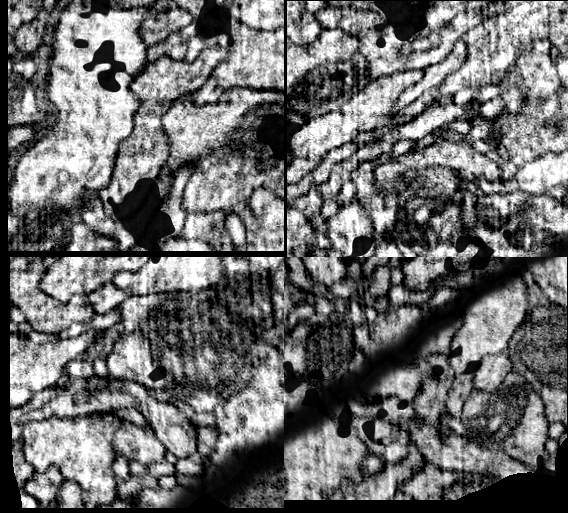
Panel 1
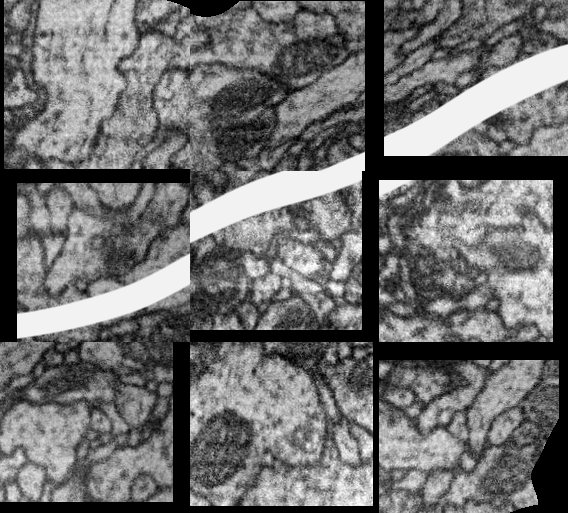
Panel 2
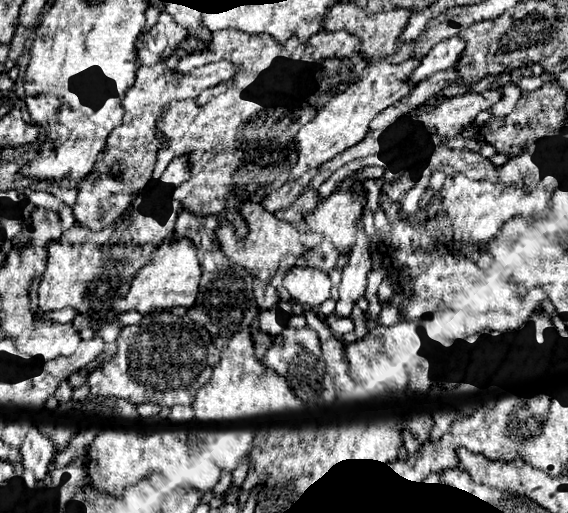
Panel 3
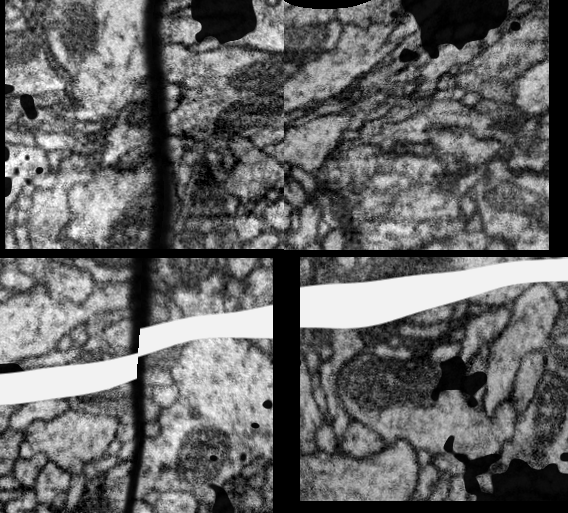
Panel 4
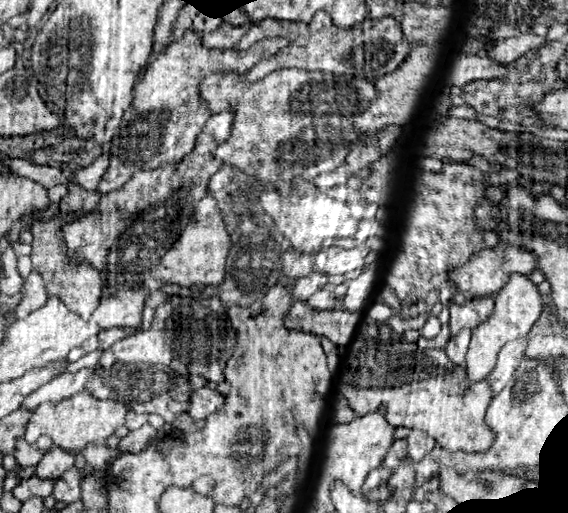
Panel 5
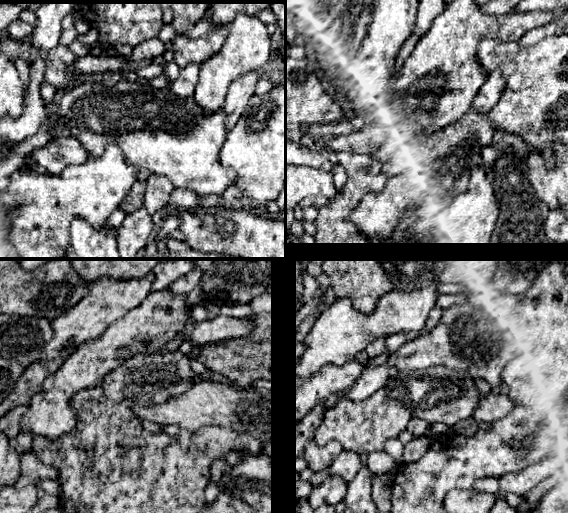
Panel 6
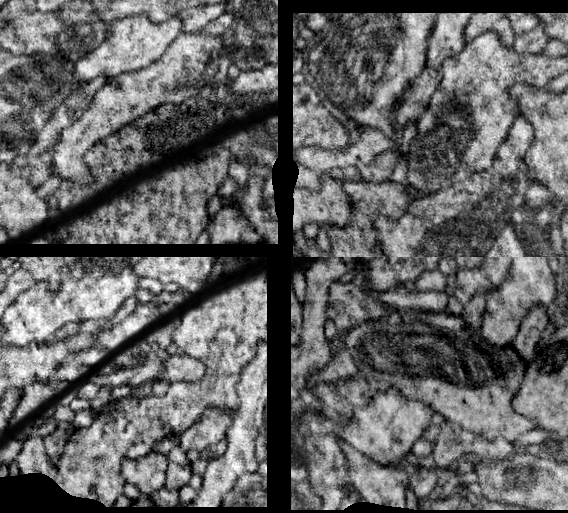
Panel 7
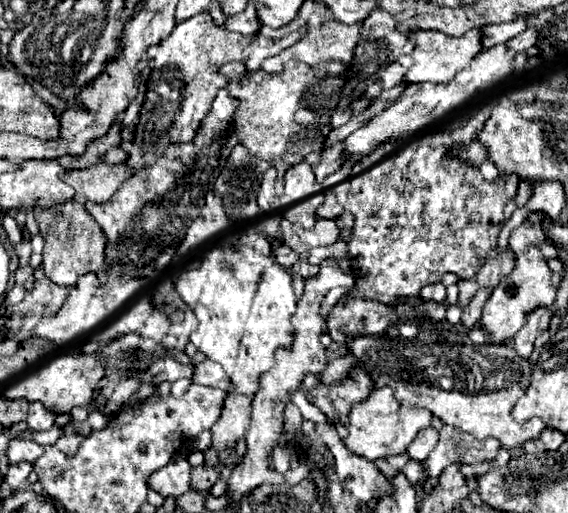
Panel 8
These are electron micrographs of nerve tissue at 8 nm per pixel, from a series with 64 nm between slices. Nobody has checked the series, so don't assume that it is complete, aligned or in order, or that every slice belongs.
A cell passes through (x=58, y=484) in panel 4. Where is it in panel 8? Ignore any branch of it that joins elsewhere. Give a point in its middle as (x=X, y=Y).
(x=39, y=419)

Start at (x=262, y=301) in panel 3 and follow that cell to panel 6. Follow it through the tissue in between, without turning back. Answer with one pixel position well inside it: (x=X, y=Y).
(x=559, y=228)

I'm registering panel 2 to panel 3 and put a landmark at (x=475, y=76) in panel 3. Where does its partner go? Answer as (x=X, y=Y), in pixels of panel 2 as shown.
(x=482, y=30)

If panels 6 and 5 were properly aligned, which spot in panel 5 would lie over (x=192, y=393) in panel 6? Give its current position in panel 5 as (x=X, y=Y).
(x=460, y=130)

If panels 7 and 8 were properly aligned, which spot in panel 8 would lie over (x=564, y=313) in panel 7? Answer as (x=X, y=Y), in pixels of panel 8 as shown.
(x=562, y=323)

